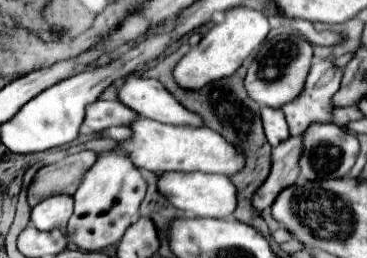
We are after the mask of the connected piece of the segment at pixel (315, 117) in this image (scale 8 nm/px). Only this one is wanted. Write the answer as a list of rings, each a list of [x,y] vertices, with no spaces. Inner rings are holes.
[[[334,57],[320,59],[306,81],[306,89],[298,101],[282,107],[286,121],[290,125],[290,135],[300,135],[310,123],[326,123],[332,117],[330,99],[338,91],[342,79],[342,69],[334,65]]]

